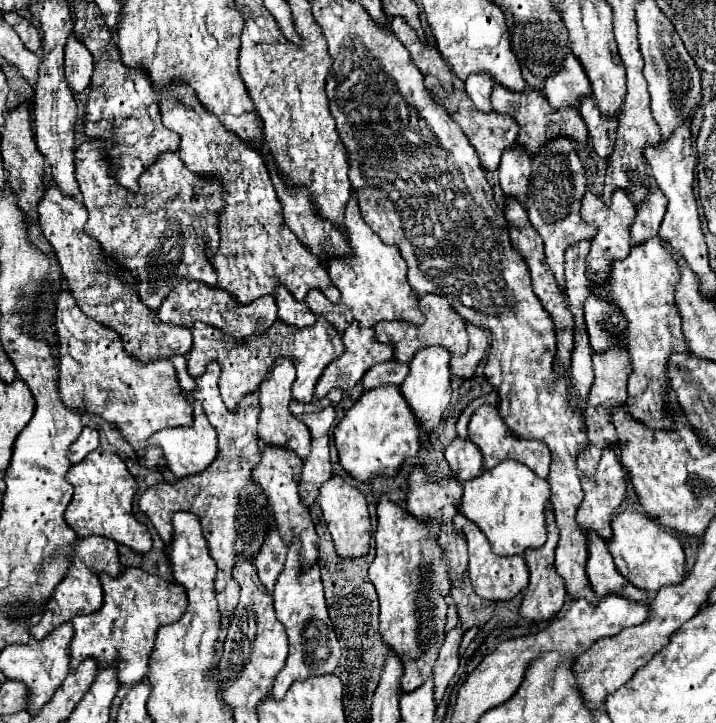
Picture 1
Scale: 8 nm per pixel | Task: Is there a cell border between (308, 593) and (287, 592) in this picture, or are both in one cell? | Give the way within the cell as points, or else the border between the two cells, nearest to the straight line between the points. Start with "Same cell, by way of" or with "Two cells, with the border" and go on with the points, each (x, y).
Same cell, by way of (298, 597)

